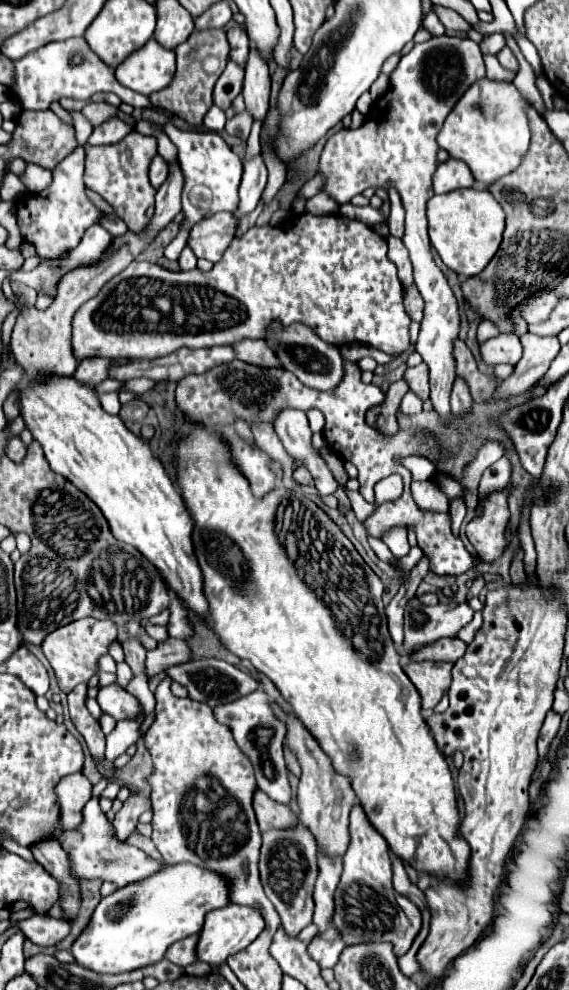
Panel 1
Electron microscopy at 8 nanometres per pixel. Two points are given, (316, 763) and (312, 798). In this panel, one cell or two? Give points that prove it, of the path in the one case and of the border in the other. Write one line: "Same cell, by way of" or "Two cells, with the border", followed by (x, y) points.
Same cell, by way of (311, 781)

